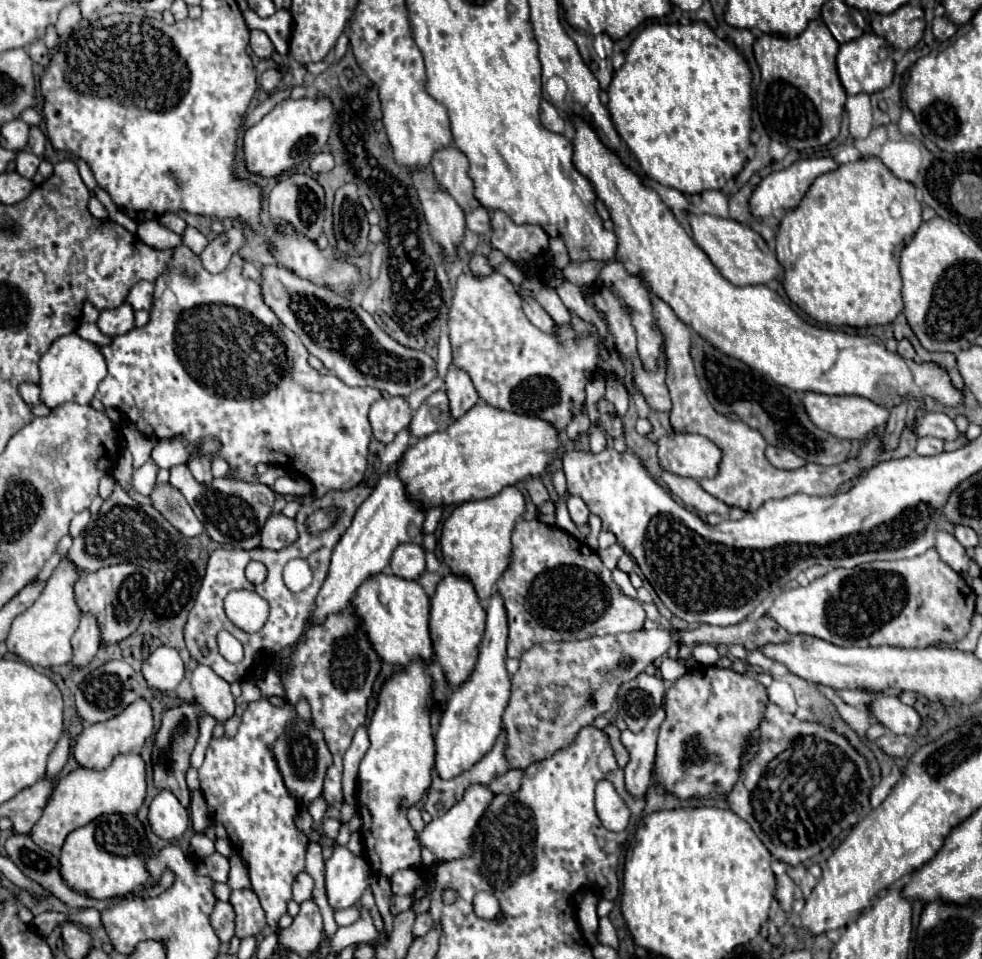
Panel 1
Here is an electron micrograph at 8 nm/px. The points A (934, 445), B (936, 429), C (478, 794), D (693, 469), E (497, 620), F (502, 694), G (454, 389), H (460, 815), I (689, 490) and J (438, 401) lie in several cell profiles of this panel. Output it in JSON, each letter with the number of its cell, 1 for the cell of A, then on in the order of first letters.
{"A":1,"B":2,"C":3,"D":4,"E":5,"F":5,"G":6,"H":3,"I":7,"J":8}

